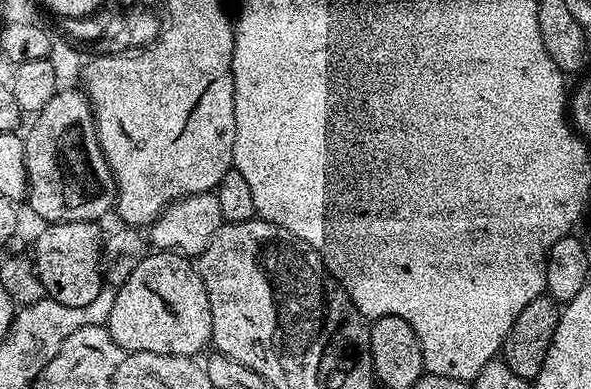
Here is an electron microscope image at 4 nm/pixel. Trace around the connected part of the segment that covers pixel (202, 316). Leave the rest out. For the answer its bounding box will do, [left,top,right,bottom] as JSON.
[105,251,211,356]

